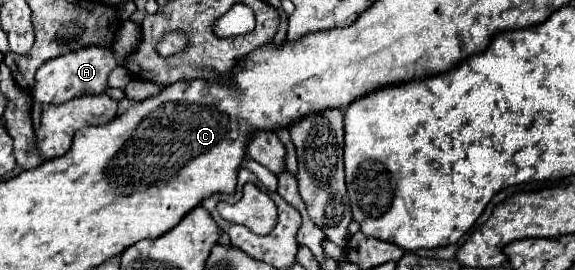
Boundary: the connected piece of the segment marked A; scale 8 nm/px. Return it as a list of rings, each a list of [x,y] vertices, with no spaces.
[[[86,46],[78,52],[62,54],[44,62],[44,66],[40,66],[36,72],[36,82],[30,90],[30,96],[38,104],[64,104],[84,94],[104,94],[108,90],[108,76],[114,68],[118,68],[118,64],[112,50],[104,46]]]

